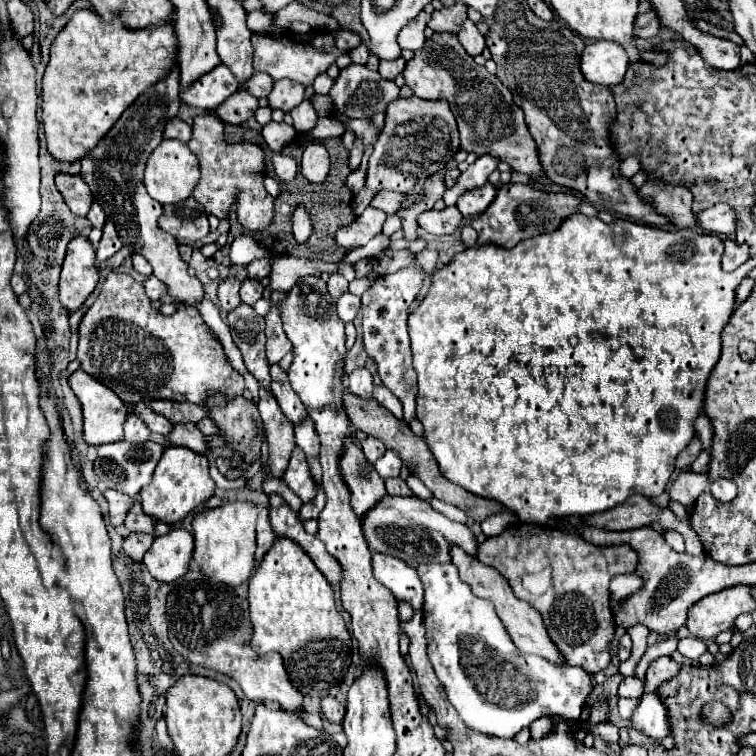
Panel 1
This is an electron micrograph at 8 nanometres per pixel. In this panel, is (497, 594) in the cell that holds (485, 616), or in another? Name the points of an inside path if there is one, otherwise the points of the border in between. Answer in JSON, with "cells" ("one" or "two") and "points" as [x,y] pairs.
{"cells":"two","points":[[461,578],[467,585],[470,585],[472,592],[478,598],[485,598],[493,604],[498,618],[502,621],[507,635],[510,635],[514,644]]}

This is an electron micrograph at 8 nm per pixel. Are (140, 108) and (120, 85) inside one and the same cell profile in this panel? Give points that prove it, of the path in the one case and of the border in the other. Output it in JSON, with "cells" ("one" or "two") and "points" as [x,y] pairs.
{"cells":"two","points":[[99,144],[101,144],[102,138],[114,127],[114,124],[126,111],[126,108],[142,92],[145,92],[150,86],[165,78],[175,65]]}

